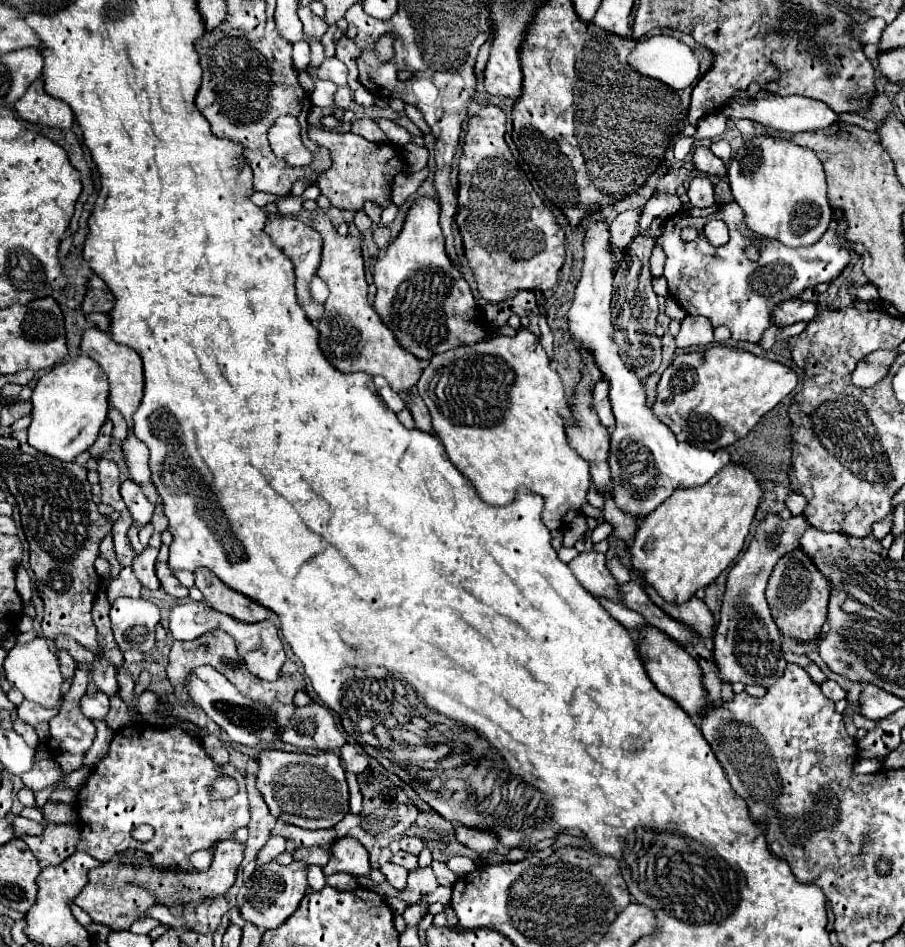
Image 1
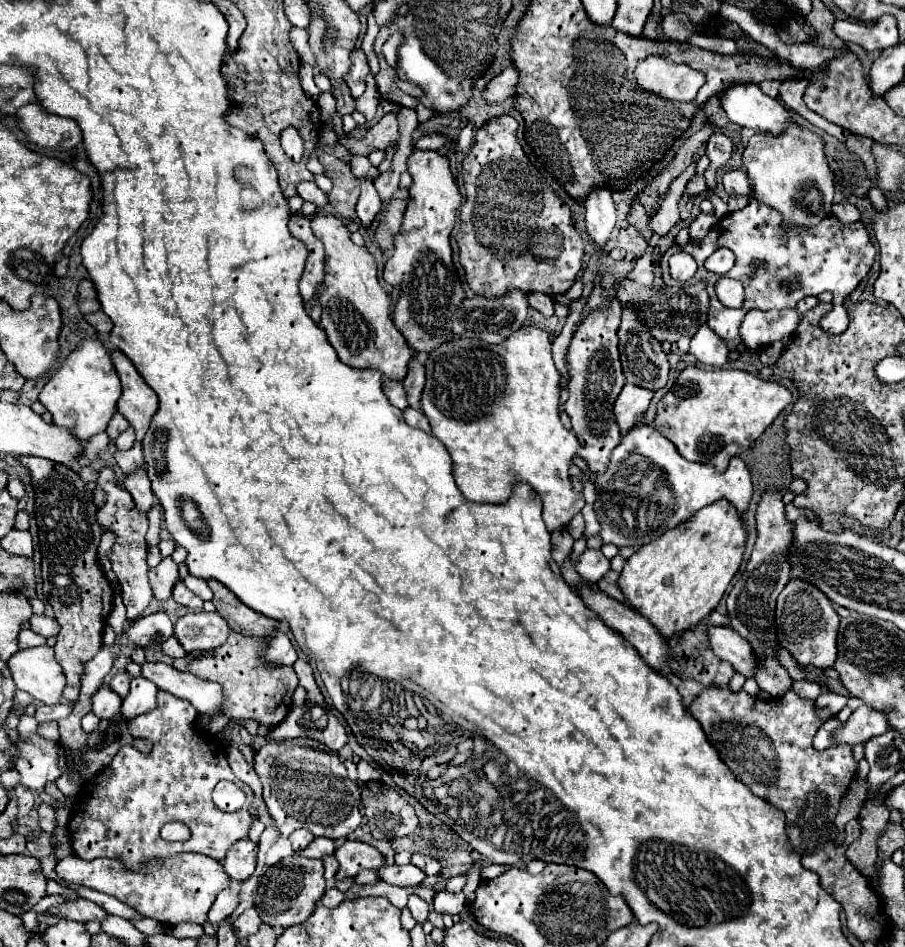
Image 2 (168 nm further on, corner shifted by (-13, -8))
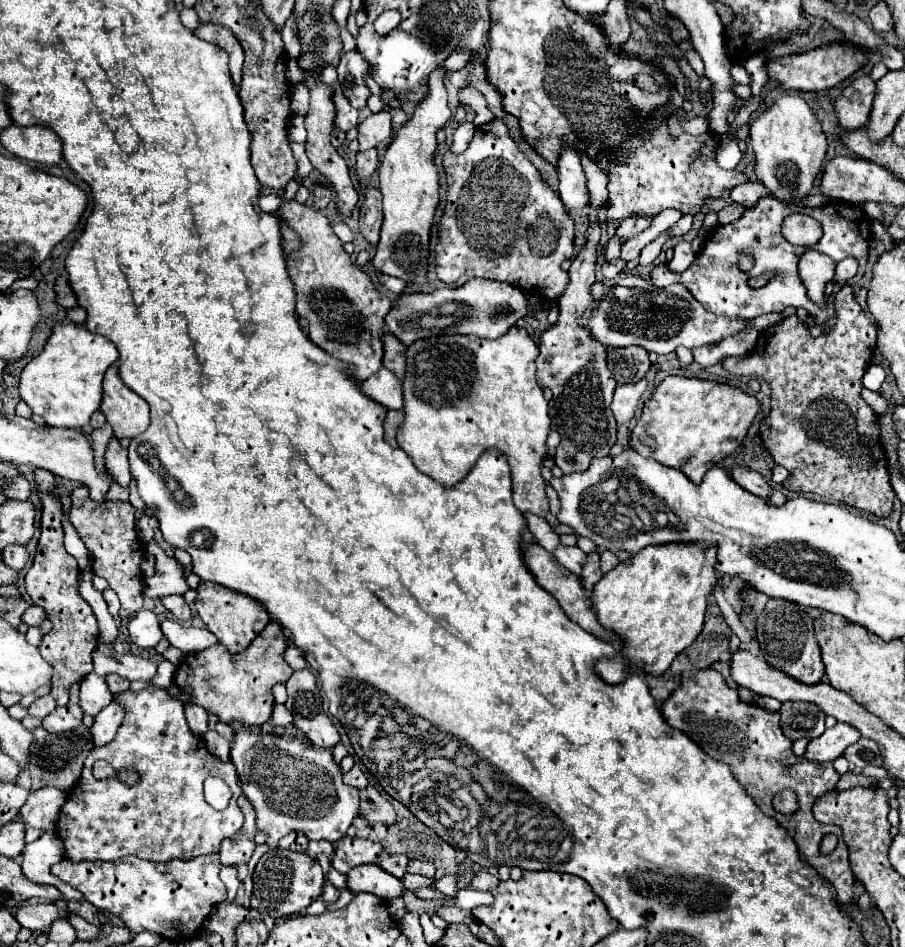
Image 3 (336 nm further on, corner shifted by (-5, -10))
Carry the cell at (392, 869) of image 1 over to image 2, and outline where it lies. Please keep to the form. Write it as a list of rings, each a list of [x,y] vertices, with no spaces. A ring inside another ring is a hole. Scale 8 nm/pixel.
[[[410,895],[410,899],[408,899],[408,909],[410,909],[414,921],[416,921],[418,925],[424,925],[424,921],[426,921],[426,917],[428,917],[428,905],[426,905],[420,897]]]

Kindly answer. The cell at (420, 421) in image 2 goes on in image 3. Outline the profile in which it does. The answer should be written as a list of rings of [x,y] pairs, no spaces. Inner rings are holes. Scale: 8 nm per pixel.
[[[388,411],[386,419],[384,419],[384,431],[386,431],[386,441],[392,445],[392,447],[398,447],[398,441],[396,441],[396,433],[398,433],[398,427],[402,425],[402,411]]]

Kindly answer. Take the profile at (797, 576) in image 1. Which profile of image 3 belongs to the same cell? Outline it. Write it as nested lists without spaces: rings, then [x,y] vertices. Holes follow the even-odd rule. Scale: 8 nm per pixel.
[[[770,599],[764,611],[758,615],[758,643],[764,651],[766,663],[784,671],[786,675],[802,681],[802,683],[818,683],[824,677],[824,663],[818,641],[814,639],[814,619],[804,611],[804,607],[796,603],[786,603],[778,599]]]

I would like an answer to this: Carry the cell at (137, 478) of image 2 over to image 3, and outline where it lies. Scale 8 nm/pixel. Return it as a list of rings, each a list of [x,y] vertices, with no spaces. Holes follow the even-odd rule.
[[[114,437],[106,449],[106,469],[116,485],[128,487],[132,481],[130,469],[128,469],[128,449],[122,449],[118,439]]]

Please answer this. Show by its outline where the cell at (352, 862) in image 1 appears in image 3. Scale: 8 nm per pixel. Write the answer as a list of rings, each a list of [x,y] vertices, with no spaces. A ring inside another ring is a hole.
[[[342,837],[336,847],[334,847],[334,855],[332,855],[332,867],[342,873],[348,875],[350,869],[362,865],[362,863],[380,863],[382,857],[382,845],[380,843],[372,843],[366,839],[350,839],[350,837]]]

